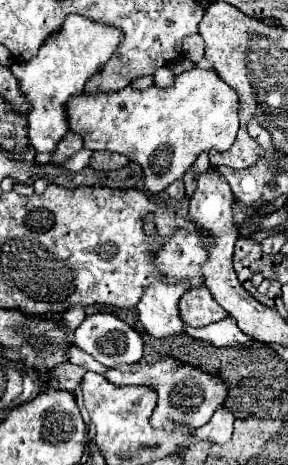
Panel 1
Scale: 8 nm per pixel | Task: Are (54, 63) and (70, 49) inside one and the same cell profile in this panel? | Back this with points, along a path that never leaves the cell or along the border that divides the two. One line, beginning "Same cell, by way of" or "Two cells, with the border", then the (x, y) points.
Same cell, by way of (61, 54)

